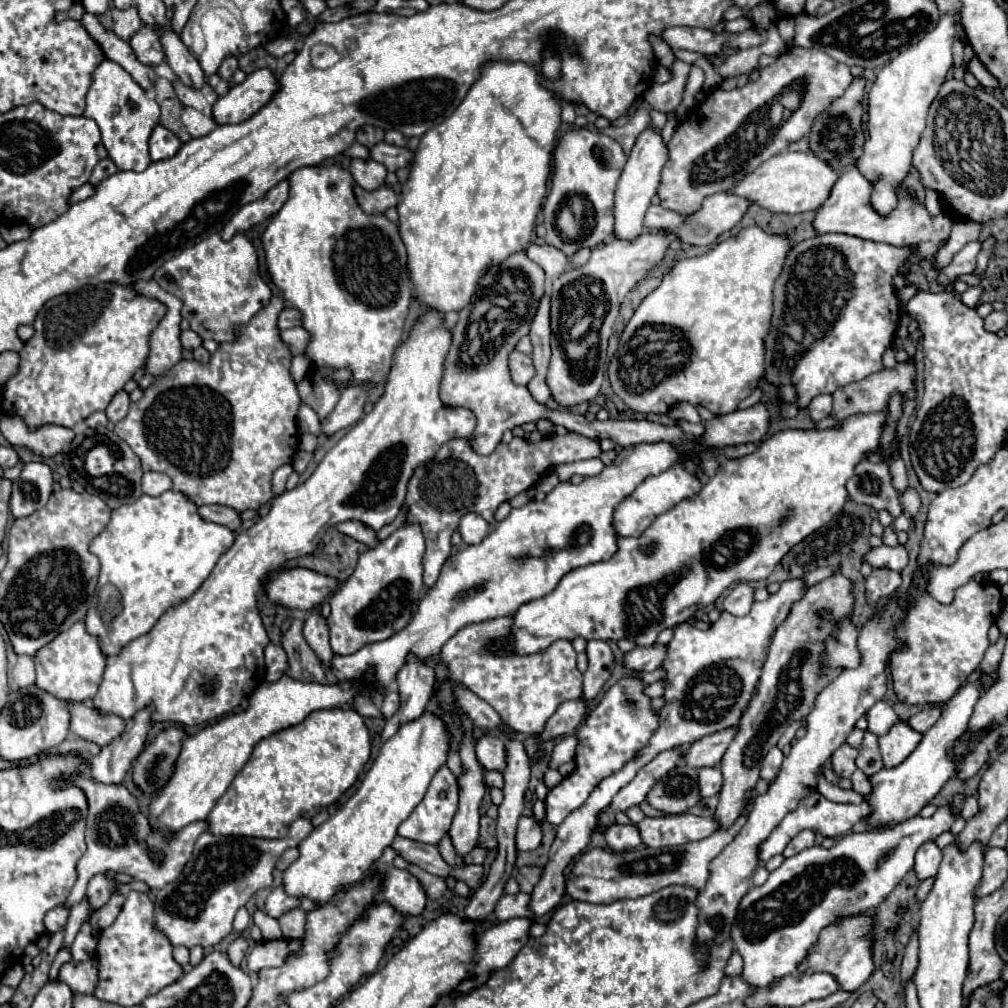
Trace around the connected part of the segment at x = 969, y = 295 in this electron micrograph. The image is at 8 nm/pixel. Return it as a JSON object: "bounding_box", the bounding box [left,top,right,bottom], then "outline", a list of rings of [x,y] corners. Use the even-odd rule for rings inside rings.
{"bounding_box":[961,285,983,307],"outline":[[[977,285],[977,287],[969,287],[969,289],[961,295],[961,301],[963,301],[967,307],[977,307],[981,295],[983,295],[983,289],[981,289],[979,285]]]}

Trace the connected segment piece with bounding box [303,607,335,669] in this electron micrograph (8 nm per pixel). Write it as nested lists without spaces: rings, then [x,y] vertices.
[[[319,607],[311,611],[309,619],[305,621],[305,631],[303,631],[303,633],[305,633],[305,639],[307,639],[309,647],[311,647],[311,649],[315,651],[315,655],[319,657],[321,665],[323,665],[325,669],[329,669],[329,665],[331,665],[335,653],[333,653],[333,649],[331,649],[331,645],[329,645],[329,629],[327,629],[325,619],[319,615]]]

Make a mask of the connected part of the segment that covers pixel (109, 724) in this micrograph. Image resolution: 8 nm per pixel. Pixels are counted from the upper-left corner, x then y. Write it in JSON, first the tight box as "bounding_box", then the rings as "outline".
{"bounding_box":[69,703,125,747],"outline":[[[71,703],[69,709],[71,709],[71,733],[75,733],[81,739],[97,743],[99,747],[109,745],[125,729],[125,721],[121,717],[101,715],[93,707]]]}

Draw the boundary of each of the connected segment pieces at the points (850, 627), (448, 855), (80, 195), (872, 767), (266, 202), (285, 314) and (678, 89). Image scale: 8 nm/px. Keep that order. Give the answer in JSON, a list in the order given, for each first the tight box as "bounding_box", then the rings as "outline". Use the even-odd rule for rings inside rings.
[{"bounding_box":[821,621,861,667],"outline":[[[843,621],[841,631],[827,641],[827,651],[821,655],[823,663],[829,667],[857,667],[861,663],[861,653],[857,649],[857,629],[851,621]]]},{"bounding_box":[439,833,457,867],"outline":[[[449,833],[439,841],[439,853],[441,853],[441,857],[443,857],[451,867],[457,865],[457,853],[455,853],[455,849],[453,849],[453,843],[451,843]]]},{"bounding_box":[69,183,95,203],"outline":[[[85,183],[83,187],[79,187],[79,189],[71,195],[71,201],[69,201],[69,203],[79,203],[79,201],[85,201],[85,199],[89,199],[93,193],[95,193],[95,187],[93,187],[91,183]]]},{"bounding_box":[857,731,883,775],"outline":[[[865,731],[863,743],[859,747],[859,755],[857,755],[857,767],[867,773],[873,775],[877,771],[883,769],[883,761],[881,761],[881,753],[879,753],[879,745],[877,745],[877,735]]]},{"bounding_box":[221,179,289,239],"outline":[[[283,179],[273,189],[269,189],[269,193],[265,193],[265,197],[251,201],[249,205],[243,205],[221,231],[223,239],[231,239],[237,231],[247,231],[253,225],[269,219],[283,207],[287,197],[289,197],[289,181]]]},{"bounding_box":[277,307,301,331],"outline":[[[285,307],[281,313],[279,313],[279,321],[277,321],[277,327],[283,331],[283,329],[289,329],[289,327],[297,327],[301,321],[299,321],[299,313],[291,307]]]},{"bounding_box":[643,59,691,113],"outline":[[[677,59],[673,65],[673,77],[663,85],[651,85],[647,93],[643,93],[643,99],[647,97],[647,105],[661,113],[673,113],[681,103],[689,69],[691,69],[689,63]]]}]

